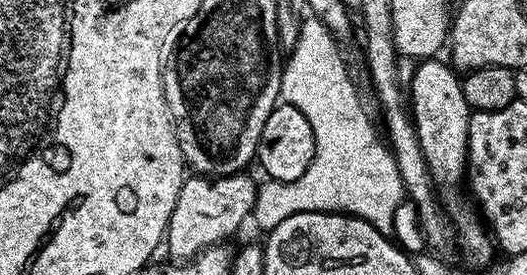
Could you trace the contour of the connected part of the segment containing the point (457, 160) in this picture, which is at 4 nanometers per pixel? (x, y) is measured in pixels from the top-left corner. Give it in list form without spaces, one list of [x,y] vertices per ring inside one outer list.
[[[423,59],[418,62],[409,85],[409,112],[415,122],[421,151],[425,151],[427,166],[440,190],[463,185],[467,171],[467,140],[469,119],[473,110],[467,106],[460,74],[446,60]]]

